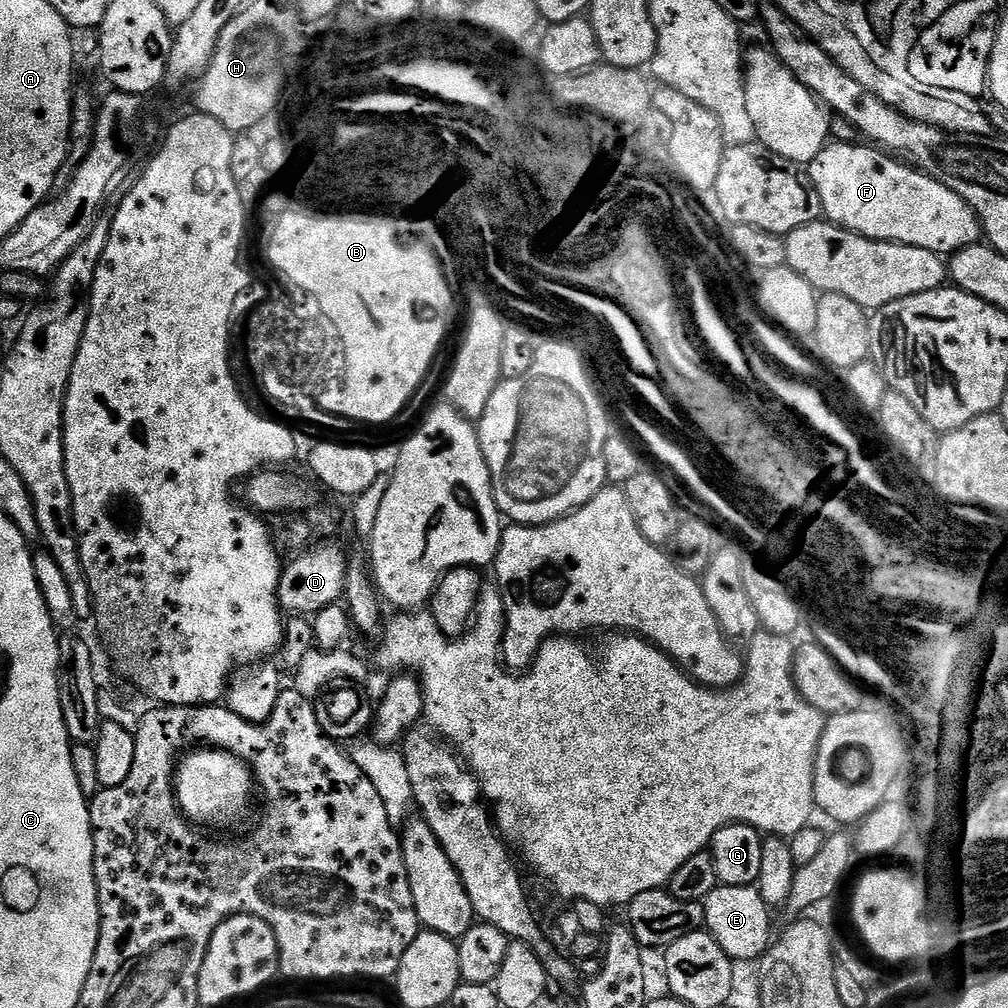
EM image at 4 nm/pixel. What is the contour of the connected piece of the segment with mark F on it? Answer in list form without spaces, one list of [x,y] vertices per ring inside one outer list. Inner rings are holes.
[[[832,142],[820,151],[818,158],[809,162],[806,171],[814,182],[814,190],[818,190],[823,215],[831,223],[839,224],[840,227],[856,232],[859,236],[865,236],[871,240],[885,240],[891,244],[918,246],[922,250],[941,254],[959,252],[961,248],[969,248],[981,239],[980,220],[975,210],[961,196],[954,194],[954,190],[942,186],[942,182],[927,176],[925,172],[907,163],[904,165],[899,162],[904,163],[876,146]]]

